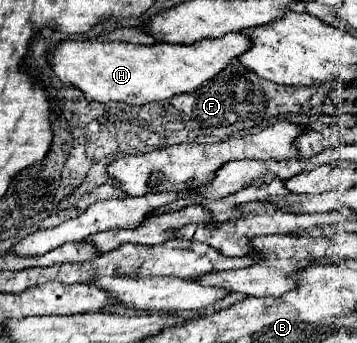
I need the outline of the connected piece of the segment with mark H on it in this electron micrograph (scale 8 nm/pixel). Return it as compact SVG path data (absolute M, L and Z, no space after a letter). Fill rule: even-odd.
M227 33L219 39L205 39L193 45L131 45L123 41L63 41L53 51L53 71L67 83L81 89L89 99L107 103L123 101L129 105L145 105L165 101L173 95L191 93L205 81L231 67L247 49L251 39L245 33Z

